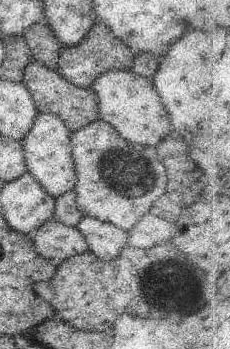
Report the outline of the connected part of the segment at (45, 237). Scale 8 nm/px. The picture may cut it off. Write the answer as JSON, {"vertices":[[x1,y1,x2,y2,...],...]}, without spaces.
{"vertices":[[54,216,31,237,35,252,57,263,89,251,80,230,59,222]]}

